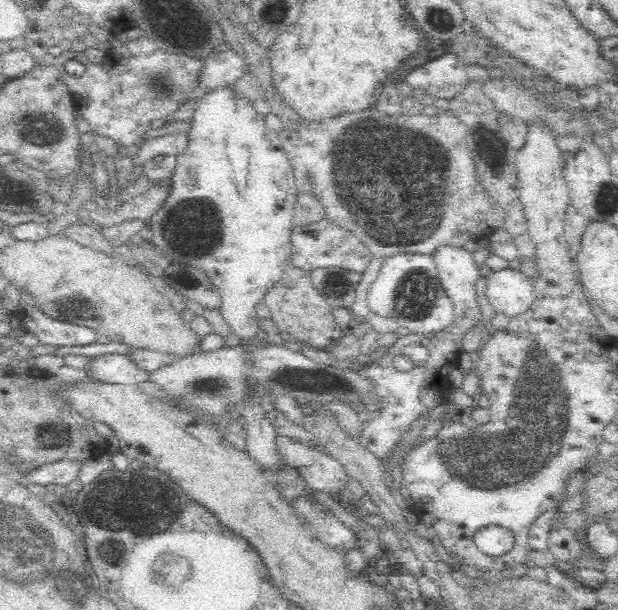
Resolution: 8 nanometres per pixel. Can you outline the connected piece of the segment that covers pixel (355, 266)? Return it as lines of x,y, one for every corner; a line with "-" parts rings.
321,219
312,225
295,226
292,231
292,263
304,271
320,267
339,267
362,275
373,255
356,237
342,229
336,229
328,220

